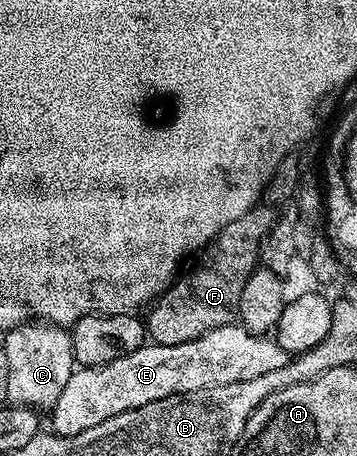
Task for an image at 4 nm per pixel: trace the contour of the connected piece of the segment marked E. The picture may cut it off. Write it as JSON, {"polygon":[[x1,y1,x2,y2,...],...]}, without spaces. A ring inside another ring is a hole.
{"polygon":[[236,322,178,346,148,342,143,348,125,352,105,364,77,367,50,409,51,431,58,436,82,434,82,430,90,430,126,410,146,406,155,400,262,378,262,374,282,370,289,359,289,353,271,335,255,336]]}

